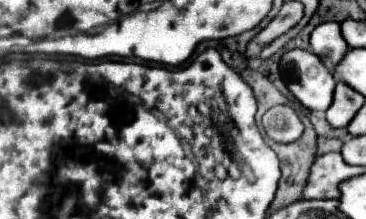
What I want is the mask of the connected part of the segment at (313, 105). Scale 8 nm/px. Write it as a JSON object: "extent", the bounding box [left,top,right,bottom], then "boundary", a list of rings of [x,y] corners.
{"extent":[279,49,337,111],"boundary":[[[305,49],[285,51],[279,67],[281,79],[301,105],[309,111],[327,111],[337,81],[315,53]]]}

